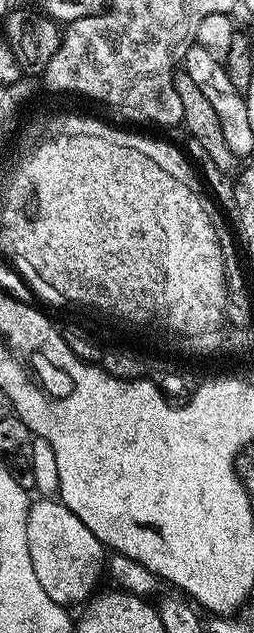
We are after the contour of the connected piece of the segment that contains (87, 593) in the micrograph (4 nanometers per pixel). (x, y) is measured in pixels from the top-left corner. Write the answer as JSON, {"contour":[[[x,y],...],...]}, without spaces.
{"contour":[[[38,498],[31,503],[28,550],[32,554],[32,570],[36,570],[36,578],[40,578],[40,586],[44,586],[44,594],[48,594],[52,602],[63,606],[85,605],[95,595],[98,575],[104,572],[104,545],[61,499]]]}

